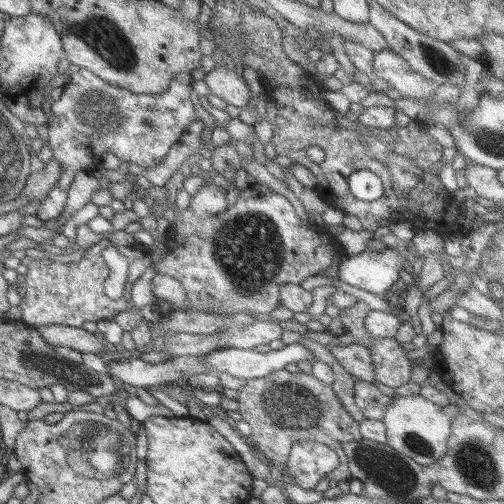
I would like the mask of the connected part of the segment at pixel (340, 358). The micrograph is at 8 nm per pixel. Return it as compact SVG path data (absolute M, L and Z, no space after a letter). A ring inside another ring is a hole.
M334 343L326 348L351 376L357 377L359 381L371 384L374 382L371 357L367 348L358 344L334 346Z

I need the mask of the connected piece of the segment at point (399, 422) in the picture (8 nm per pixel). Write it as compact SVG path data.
M418 394L394 395L389 404L386 404L380 421L384 424L387 446L419 466L429 466L445 452L446 440L450 433L450 419L439 405Z

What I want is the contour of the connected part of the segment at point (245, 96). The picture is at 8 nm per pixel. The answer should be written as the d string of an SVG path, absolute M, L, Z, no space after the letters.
M214 66L206 72L203 80L209 87L209 92L216 98L221 98L225 104L235 108L245 108L251 100L251 92L240 72L231 68Z

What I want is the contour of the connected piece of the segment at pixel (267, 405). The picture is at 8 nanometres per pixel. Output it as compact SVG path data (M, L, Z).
M285 369L274 370L261 378L249 379L241 389L235 390L237 397L237 412L241 420L247 422L250 434L246 438L249 446L266 462L284 466L290 451L290 445L295 441L309 440L328 446L338 456L338 465L332 472L324 476L326 481L335 483L349 481L348 460L342 449L342 442L361 440L358 423L342 407L341 401L334 395L330 386L319 382L314 376L306 373L289 373Z

